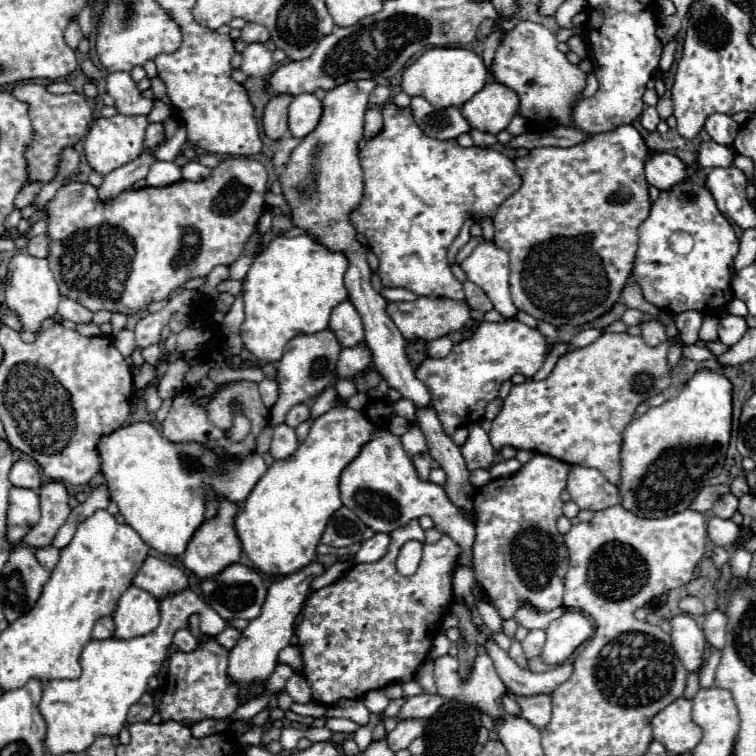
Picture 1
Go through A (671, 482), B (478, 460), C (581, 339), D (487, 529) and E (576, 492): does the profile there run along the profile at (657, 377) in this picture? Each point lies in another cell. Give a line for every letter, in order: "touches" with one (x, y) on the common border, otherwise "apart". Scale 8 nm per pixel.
A: touches (620, 451)
B: touches (491, 443)
C: touches (586, 345)
D: touches (552, 457)
E: touches (598, 470)

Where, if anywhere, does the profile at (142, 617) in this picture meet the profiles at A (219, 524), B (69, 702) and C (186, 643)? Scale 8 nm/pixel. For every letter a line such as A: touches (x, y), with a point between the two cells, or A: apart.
A: apart
B: touches (146, 633)
C: apart

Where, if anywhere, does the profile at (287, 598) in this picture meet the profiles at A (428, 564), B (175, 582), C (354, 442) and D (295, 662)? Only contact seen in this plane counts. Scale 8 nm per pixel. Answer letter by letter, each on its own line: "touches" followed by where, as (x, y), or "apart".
A: touches (304, 601)
B: apart
C: touches (294, 571)
D: touches (280, 651)

